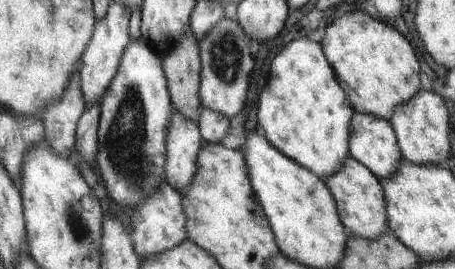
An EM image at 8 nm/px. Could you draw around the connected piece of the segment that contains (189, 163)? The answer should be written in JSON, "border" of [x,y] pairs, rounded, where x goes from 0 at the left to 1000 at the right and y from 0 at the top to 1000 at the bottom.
{"border":[[[380,401],[367,472],[363,647],[365,677],[389,714],[404,714],[431,658],[442,520],[433,454],[407,439]]]}

